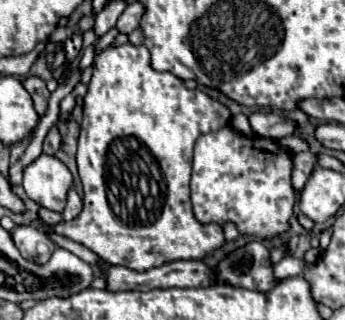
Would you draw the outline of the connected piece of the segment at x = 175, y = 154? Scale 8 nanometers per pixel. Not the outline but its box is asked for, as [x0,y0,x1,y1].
[52,42,232,272]

